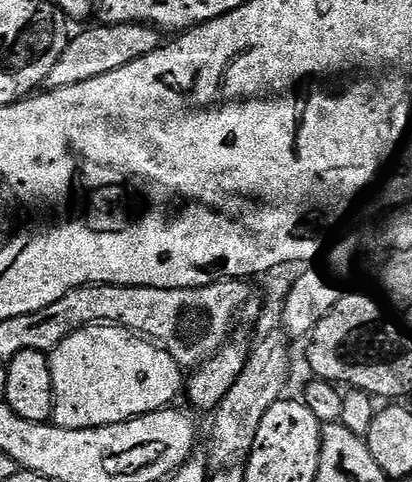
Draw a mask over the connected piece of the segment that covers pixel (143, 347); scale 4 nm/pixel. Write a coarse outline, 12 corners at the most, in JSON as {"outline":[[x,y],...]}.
{"outline":[[113,324],[49,351],[55,426],[167,409],[184,370]]}

